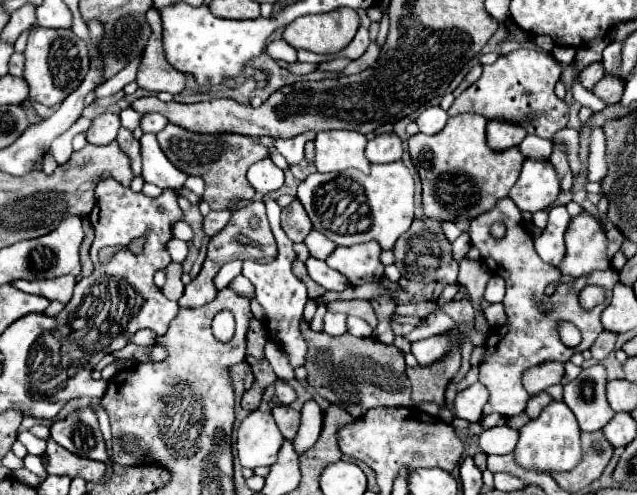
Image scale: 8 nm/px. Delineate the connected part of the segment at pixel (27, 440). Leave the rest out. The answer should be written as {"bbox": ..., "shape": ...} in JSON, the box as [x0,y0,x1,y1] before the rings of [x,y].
{"bbox":[17,432,47,456],"shape":[[[21,432],[17,440],[27,448],[29,454],[33,454],[33,456],[43,456],[43,454],[45,454],[45,448],[47,448],[47,446],[45,446],[45,440],[39,440],[39,438],[33,436],[31,432]]]}

